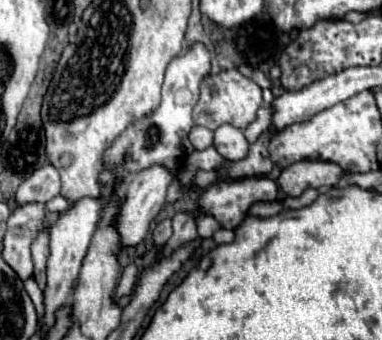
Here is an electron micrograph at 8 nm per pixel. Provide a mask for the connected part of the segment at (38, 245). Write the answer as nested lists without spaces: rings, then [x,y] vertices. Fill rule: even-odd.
[[[43,228],[39,232],[39,236],[35,238],[35,242],[31,246],[31,254],[33,254],[33,264],[35,264],[33,278],[37,280],[39,288],[45,290],[45,286],[47,286],[45,270],[47,270],[47,258],[49,258],[49,228]]]

